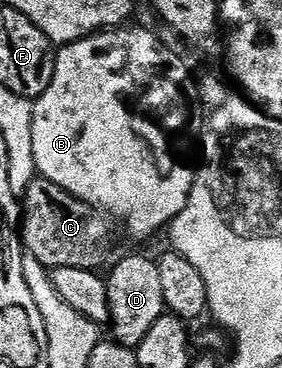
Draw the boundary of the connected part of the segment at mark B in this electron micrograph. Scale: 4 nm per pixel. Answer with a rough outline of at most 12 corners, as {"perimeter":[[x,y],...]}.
{"perimeter":[[145,27],[64,44],[40,178],[133,239],[189,200],[198,80]]}

